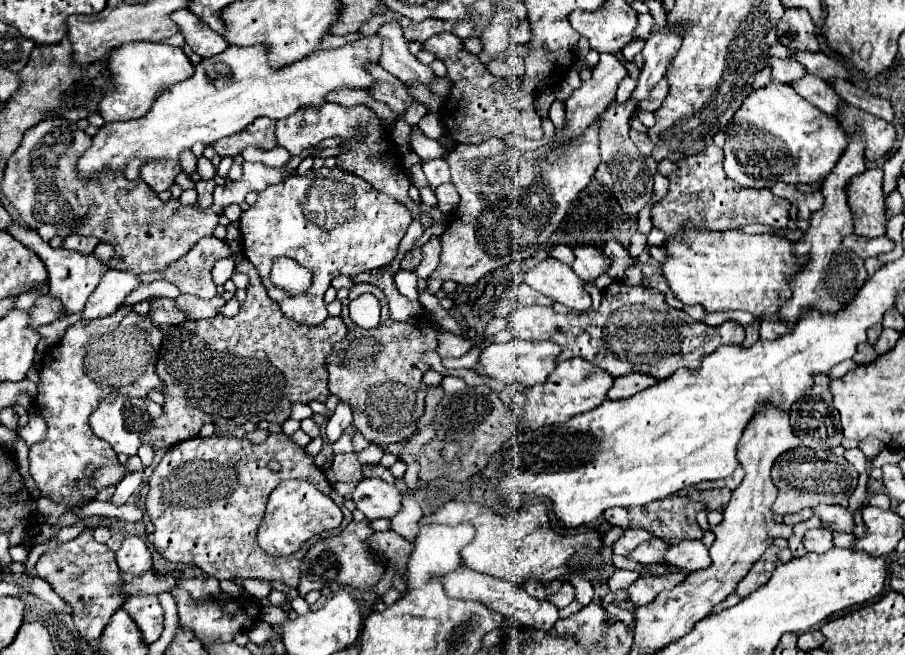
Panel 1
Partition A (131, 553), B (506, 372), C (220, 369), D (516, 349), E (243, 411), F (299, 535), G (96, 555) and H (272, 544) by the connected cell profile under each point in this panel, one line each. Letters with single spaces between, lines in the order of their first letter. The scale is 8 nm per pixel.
A
B D
C E
F H
G

